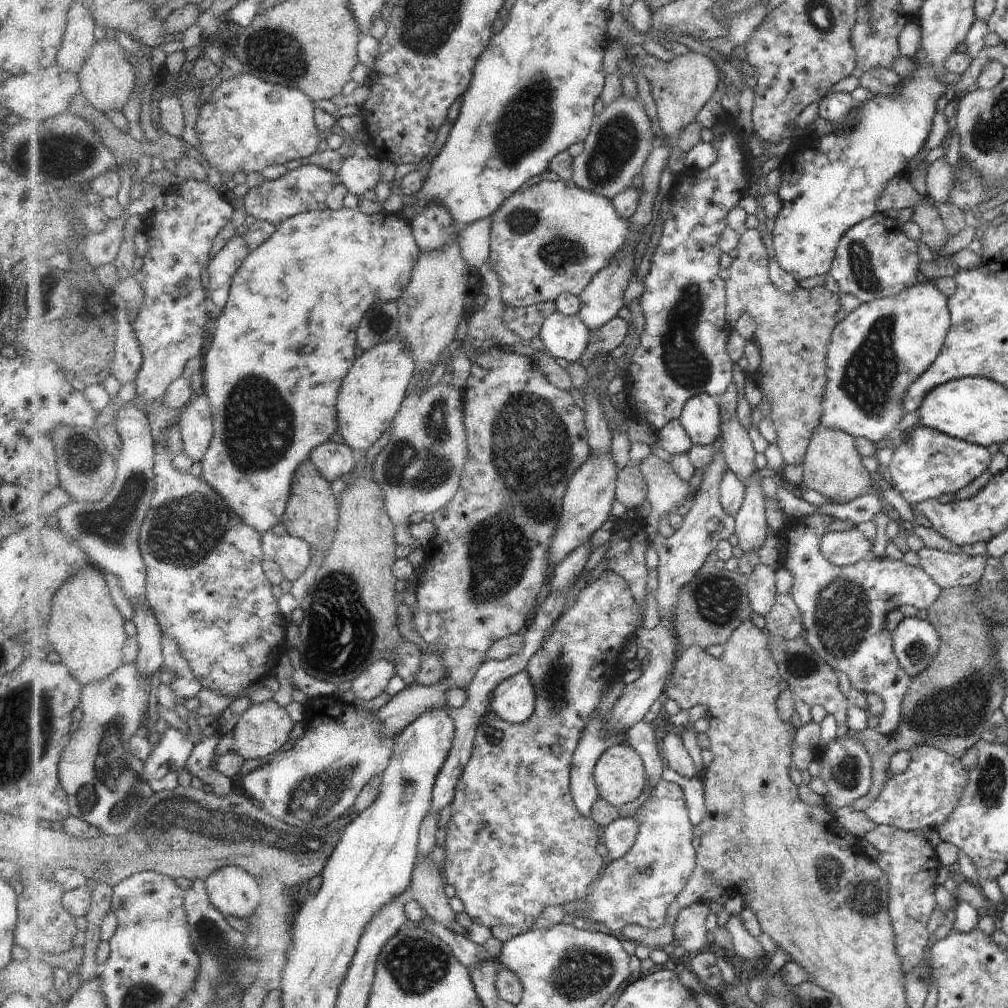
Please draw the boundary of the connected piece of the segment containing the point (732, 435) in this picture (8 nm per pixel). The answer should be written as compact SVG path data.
M731 381L729 390L717 398L722 412L722 434L724 453L729 468L742 483L747 484L757 472L755 448L747 429L737 420L737 386Z

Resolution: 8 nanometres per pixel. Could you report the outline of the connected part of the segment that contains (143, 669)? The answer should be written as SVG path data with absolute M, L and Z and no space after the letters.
M135 609L134 625L137 628L140 651L136 660L140 673L151 678L157 670L164 666L162 634L155 614Z

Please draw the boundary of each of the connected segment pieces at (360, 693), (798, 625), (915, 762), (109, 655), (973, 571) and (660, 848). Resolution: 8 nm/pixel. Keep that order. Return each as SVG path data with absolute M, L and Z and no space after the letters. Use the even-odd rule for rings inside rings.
M381 659L356 677L356 680L352 682L351 689L361 700L373 700L373 698L381 696L383 692L385 693L389 686L389 680L395 675L396 666L393 662Z
M791 592L777 596L773 610L765 617L766 629L789 640L803 634L804 616Z
M915 745L908 750L908 753L910 759L905 770L889 775L879 796L863 812L876 825L891 825L896 829L909 832L921 831L921 828L925 828L925 826L935 830L952 813L954 806L957 806L968 772L963 770L959 759L931 745Z
M89 563L73 573L55 596L52 604L53 622L49 622L47 650L62 662L82 684L91 684L110 677L123 666L123 651L126 643L125 618L116 600L112 597L105 574Z
M921 547L916 551L920 569L940 589L968 587L981 578L987 554L984 556L962 552L956 555Z
M662 780L655 788L651 788L650 798L633 817L639 817L641 821L638 839L633 848L623 858L607 861L589 896L583 901L575 901L563 907L568 914L577 912L576 917L603 922L613 932L622 931L628 924L637 923L647 928L661 928L667 922L670 906L686 889L697 864L697 849L695 850L693 846L695 834L693 834L693 824L689 818L688 802L683 788ZM584 902L590 904L590 907L582 912L581 904Z

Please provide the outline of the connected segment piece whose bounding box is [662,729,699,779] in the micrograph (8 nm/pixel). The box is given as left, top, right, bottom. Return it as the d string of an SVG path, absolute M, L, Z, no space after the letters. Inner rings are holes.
M678 729L671 730L662 738L662 750L669 768L690 779L699 777L693 758L683 746Z

